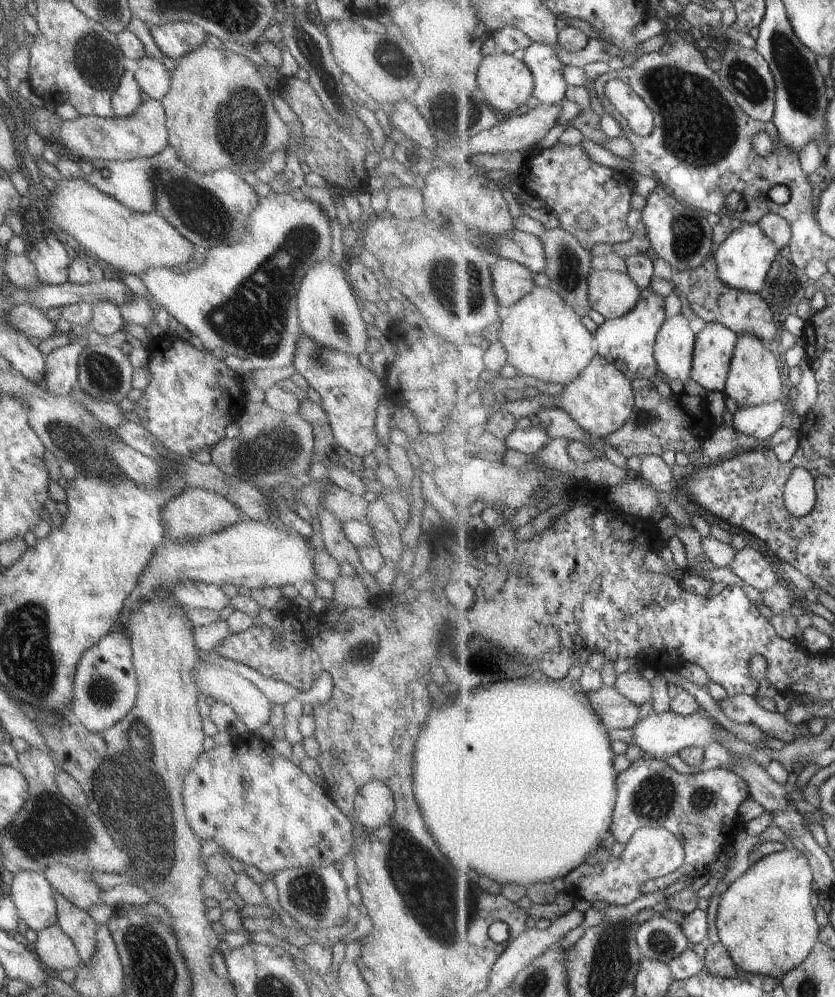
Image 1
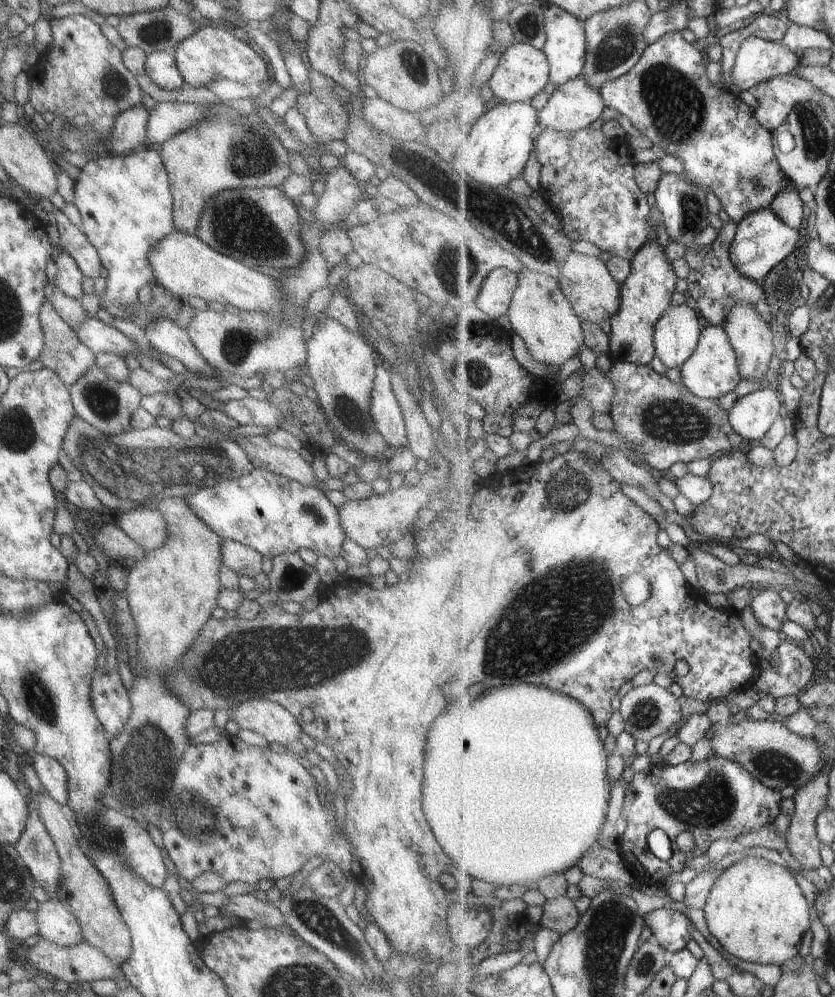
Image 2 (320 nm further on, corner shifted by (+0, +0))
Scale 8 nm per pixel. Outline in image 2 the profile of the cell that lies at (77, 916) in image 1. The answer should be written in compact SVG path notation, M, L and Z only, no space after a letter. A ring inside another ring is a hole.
M29 805L25 826L12 848L19 854L35 884L51 899L56 899L60 880L60 861L49 834L45 832L39 816Z

